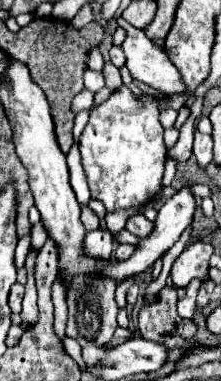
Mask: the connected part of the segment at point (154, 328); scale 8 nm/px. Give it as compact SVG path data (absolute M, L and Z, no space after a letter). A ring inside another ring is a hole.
M164 287L152 303L144 303L138 317L138 331L144 339L166 341L166 345L184 345L196 333L194 321L182 319L176 313L176 289Z

